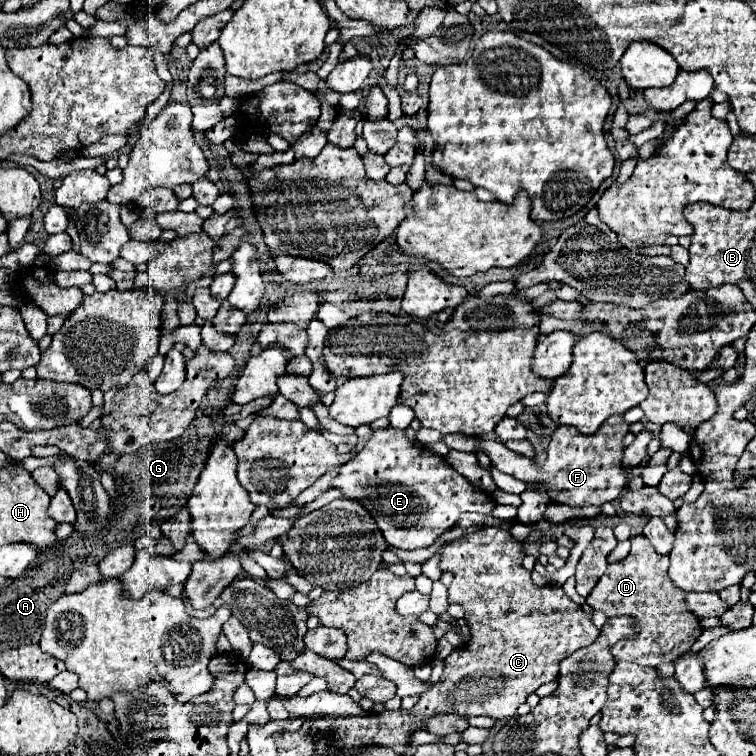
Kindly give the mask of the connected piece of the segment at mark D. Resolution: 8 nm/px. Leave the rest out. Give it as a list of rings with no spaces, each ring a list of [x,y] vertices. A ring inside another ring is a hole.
[[[642,534],[632,536],[630,542],[630,554],[620,562],[608,564],[608,570],[598,580],[586,602],[592,606],[592,610],[600,610],[608,618],[630,614],[638,620],[640,634],[636,638],[620,640],[612,646],[612,654],[616,660],[634,662],[640,666],[660,666],[676,662],[678,658],[688,654],[692,644],[700,638],[700,618],[686,608],[686,592],[676,588],[668,578],[668,556],[654,552],[650,540],[646,540],[646,536]]]

